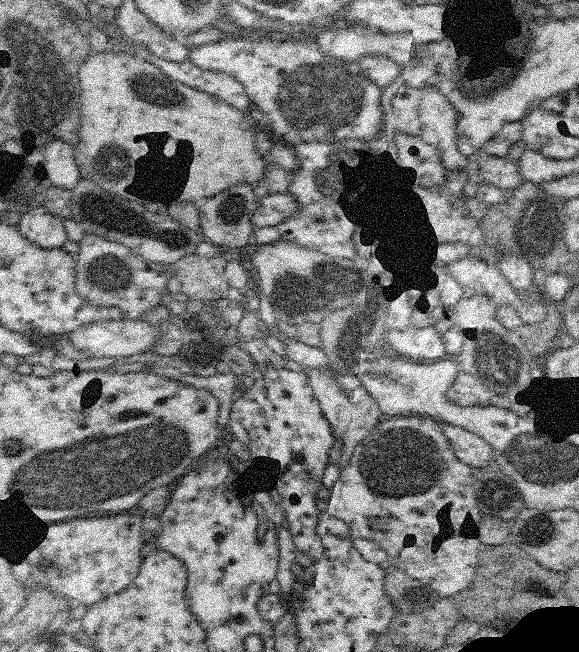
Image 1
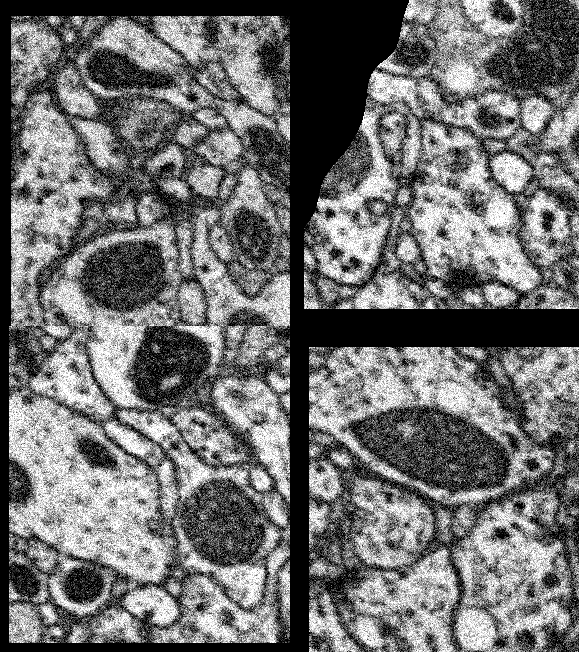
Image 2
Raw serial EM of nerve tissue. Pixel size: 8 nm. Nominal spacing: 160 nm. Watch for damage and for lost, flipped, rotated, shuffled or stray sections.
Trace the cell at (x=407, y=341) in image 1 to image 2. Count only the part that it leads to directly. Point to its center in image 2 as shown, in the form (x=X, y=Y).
(x=205, y=181)

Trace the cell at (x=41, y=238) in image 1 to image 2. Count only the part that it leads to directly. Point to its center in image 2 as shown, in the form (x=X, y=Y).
(x=511, y=172)

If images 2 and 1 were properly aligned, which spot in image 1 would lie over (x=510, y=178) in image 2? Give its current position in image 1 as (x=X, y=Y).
(x=57, y=228)

